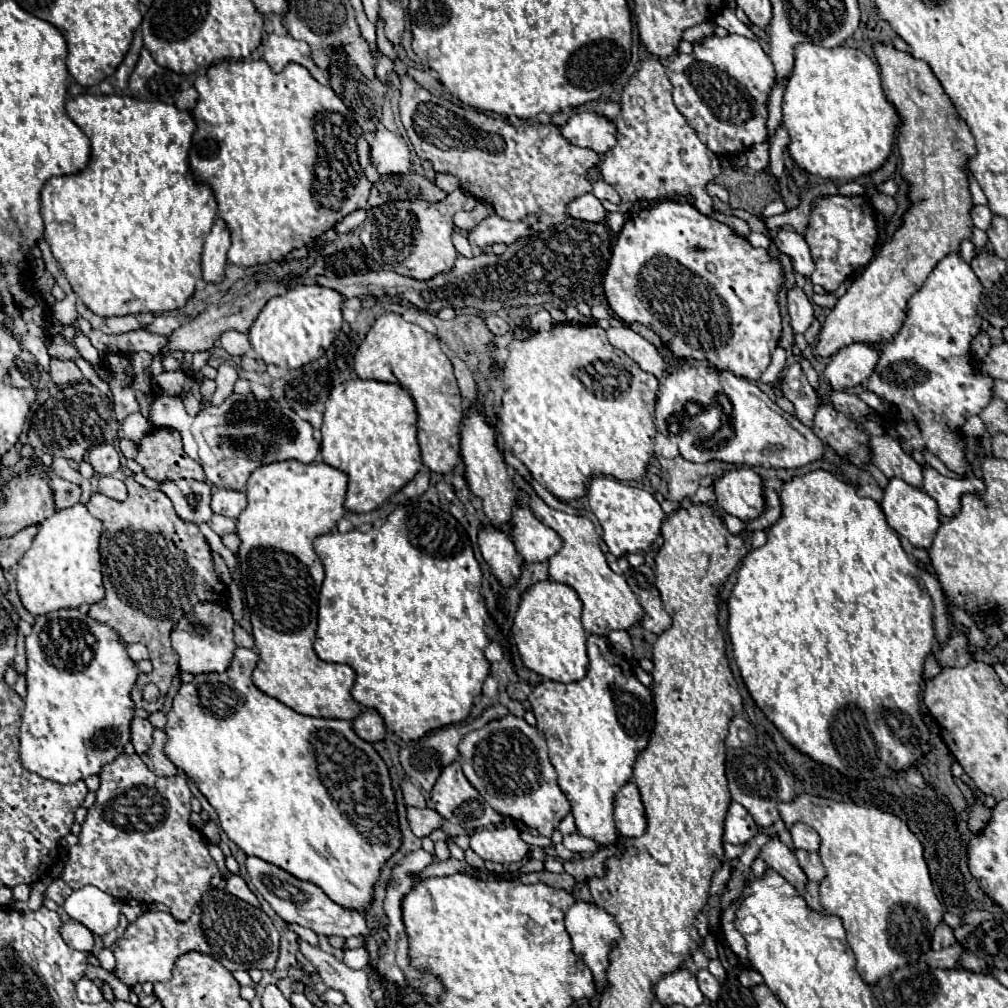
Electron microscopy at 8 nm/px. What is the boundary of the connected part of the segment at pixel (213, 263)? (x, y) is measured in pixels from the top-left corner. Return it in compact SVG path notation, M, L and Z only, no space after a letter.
M215 219L215 225L205 239L203 259L201 259L205 283L223 281L225 265L227 265L227 251L229 251L229 231L221 219Z

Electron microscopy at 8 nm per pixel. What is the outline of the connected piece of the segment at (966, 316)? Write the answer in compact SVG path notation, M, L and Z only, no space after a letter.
M957 251L949 253L937 263L925 285L909 299L897 337L883 347L879 363L869 377L869 391L887 399L897 413L891 421L879 417L887 433L899 441L905 439L901 445L909 455L913 449L927 447L953 473L967 469L963 445L959 443L959 427L969 415L977 415L993 397L993 379L969 365L969 343L981 327L975 311L979 295L981 283L971 265Z

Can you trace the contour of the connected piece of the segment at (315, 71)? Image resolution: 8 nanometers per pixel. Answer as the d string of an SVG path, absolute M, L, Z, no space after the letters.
M271 33L267 37L267 43L265 43L263 59L269 63L269 67L275 73L281 73L283 67L289 65L289 63L303 65L305 69L309 69L309 73L313 75L313 79L317 79L321 85L329 85L329 73L325 69L319 69L313 63L309 45L303 43L303 41L297 41L293 37Z

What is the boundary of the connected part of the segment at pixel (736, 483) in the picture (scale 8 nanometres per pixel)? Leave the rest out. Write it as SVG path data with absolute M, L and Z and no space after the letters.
M739 467L721 473L713 483L713 491L717 505L741 521L755 519L763 511L763 479L753 469Z

